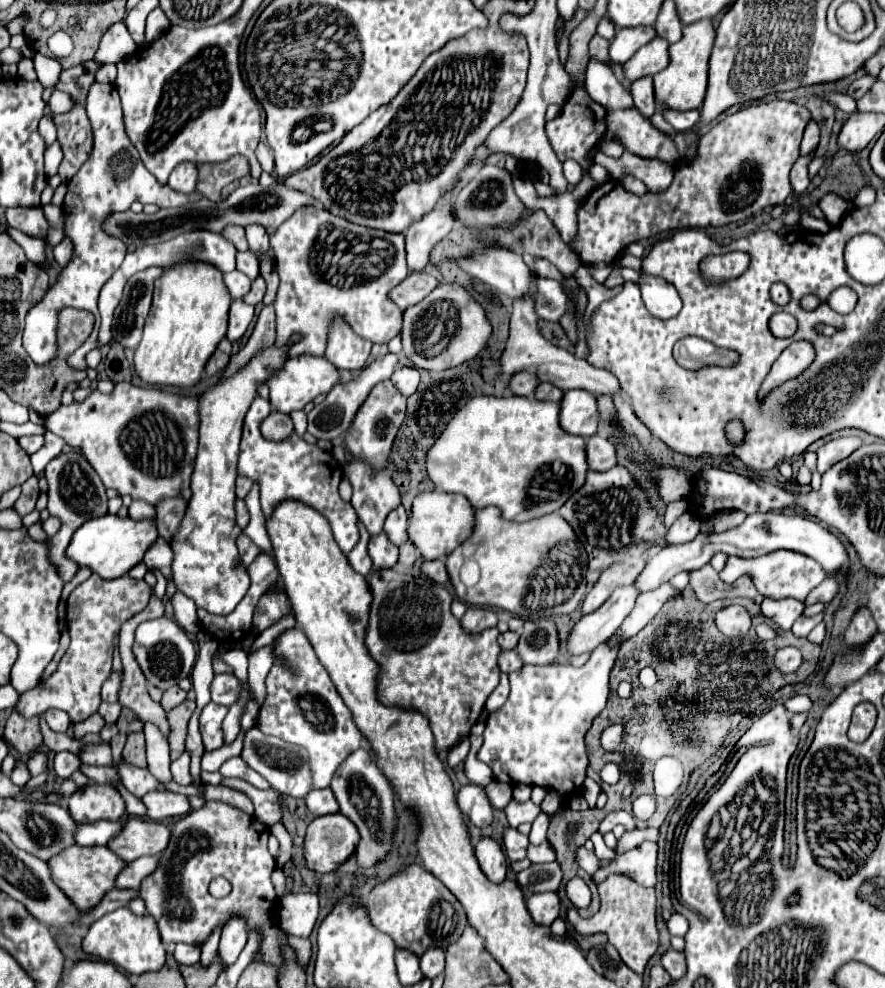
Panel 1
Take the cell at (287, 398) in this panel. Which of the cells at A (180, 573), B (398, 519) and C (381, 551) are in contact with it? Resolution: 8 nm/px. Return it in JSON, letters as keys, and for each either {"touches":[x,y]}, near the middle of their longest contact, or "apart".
{"A":{"touches":[275,369]},"B":"apart","C":"apart"}

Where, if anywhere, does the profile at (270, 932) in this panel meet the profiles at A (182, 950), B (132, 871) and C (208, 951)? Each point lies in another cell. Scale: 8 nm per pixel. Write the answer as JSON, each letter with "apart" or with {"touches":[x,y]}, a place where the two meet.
{"A":{"touches":[188,943]},"B":{"touches":[149,874]},"C":{"touches":[210,932]}}

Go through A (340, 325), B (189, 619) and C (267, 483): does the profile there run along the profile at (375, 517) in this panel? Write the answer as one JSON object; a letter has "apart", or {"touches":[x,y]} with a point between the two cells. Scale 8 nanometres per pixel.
{"A":"apart","B":"apart","C":{"touches":[354,510]}}

